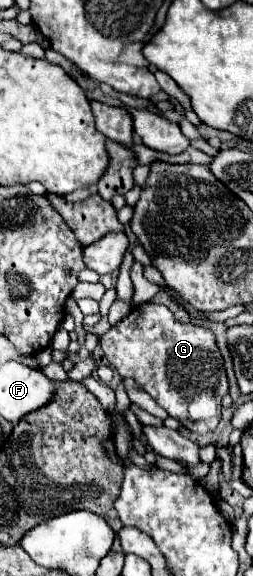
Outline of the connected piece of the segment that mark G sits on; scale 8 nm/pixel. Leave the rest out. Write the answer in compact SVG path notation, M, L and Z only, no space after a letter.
M155 302L135 306L127 318L111 326L101 338L105 358L123 378L133 378L169 416L193 432L213 432L221 418L221 398L227 394L223 358L211 330L183 324L173 312Z

